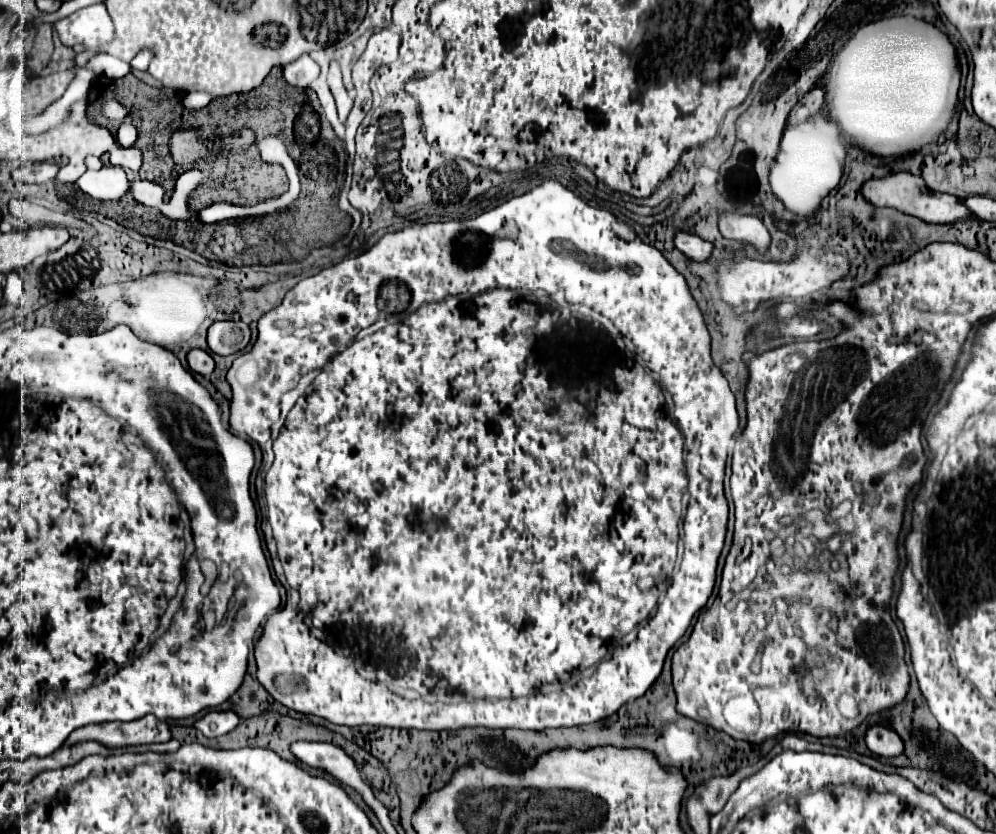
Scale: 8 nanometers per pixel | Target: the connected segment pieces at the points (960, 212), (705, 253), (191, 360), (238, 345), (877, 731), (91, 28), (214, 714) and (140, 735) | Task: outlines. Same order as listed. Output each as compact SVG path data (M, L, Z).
M894 173L888 175L884 179L872 179L864 185L864 197L868 201L872 201L876 207L896 207L902 213L920 217L926 223L954 223L954 221L962 221L962 219L972 219L970 217L970 209L966 209L964 199L948 195L948 193L936 193L930 191L922 177L912 175L912 173Z
M684 231L676 233L674 245L676 245L684 255L688 255L688 257L694 259L694 261L708 261L710 255L712 255L712 249L714 249L714 245L712 245L710 241L704 241L704 239L700 239L700 237L696 237L696 235L692 235L692 233L684 233Z
M192 349L188 353L188 365L192 371L196 371L204 377L210 377L210 373L214 371L214 359L210 357L210 353L206 353L202 349Z
M216 321L208 327L208 347L216 355L242 351L250 341L250 329L242 321Z
M874 725L866 733L866 745L872 753L880 757L898 757L904 753L904 741L898 733L884 725Z
M94 3L76 13L54 23L64 45L84 45L86 59L88 55L98 53L102 45L110 42L114 35L114 26L104 3Z
M208 711L202 719L194 723L194 727L202 731L206 737L220 737L232 731L238 723L240 717L234 711Z
M146 715L138 721L110 721L102 725L84 725L76 729L66 739L66 745L84 743L84 741L98 741L110 749L128 747L128 745L142 745L142 743L164 743L170 739L170 729L164 721L156 719L154 715Z

